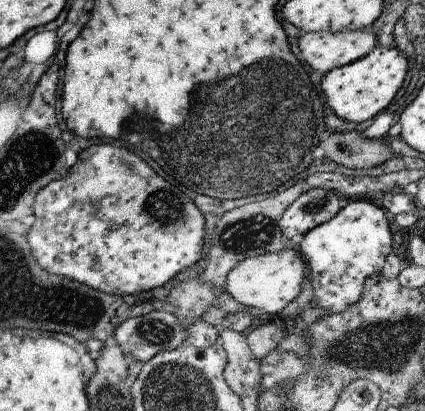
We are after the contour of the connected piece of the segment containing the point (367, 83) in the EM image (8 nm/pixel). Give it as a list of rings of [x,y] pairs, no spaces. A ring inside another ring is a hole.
[[[377,46],[362,59],[327,72],[321,78],[321,89],[326,95],[328,106],[334,110],[336,116],[354,125],[355,122],[370,120],[386,110],[386,104],[390,104],[400,90],[406,72],[408,60],[402,51]]]

